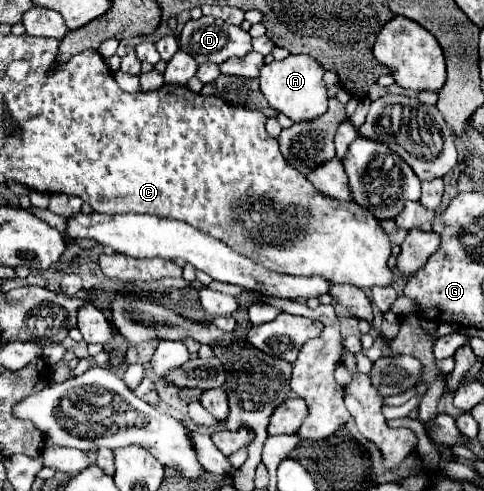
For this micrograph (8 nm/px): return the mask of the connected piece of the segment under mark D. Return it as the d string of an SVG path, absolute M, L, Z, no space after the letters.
M201 16L199 20L189 20L183 26L179 46L183 52L193 56L197 64L221 64L227 58L245 56L251 50L251 36L249 32L227 24L221 18Z

